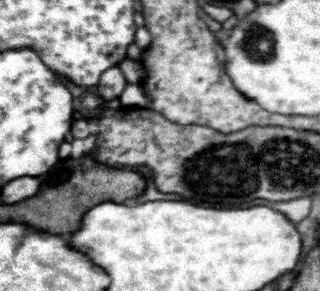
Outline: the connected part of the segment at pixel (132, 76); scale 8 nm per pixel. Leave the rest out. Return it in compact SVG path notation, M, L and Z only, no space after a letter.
M129 62L129 64L123 64L121 70L123 70L127 82L131 82L131 84L139 84L139 82L145 78L145 72L143 72L143 68L141 68L139 64Z

